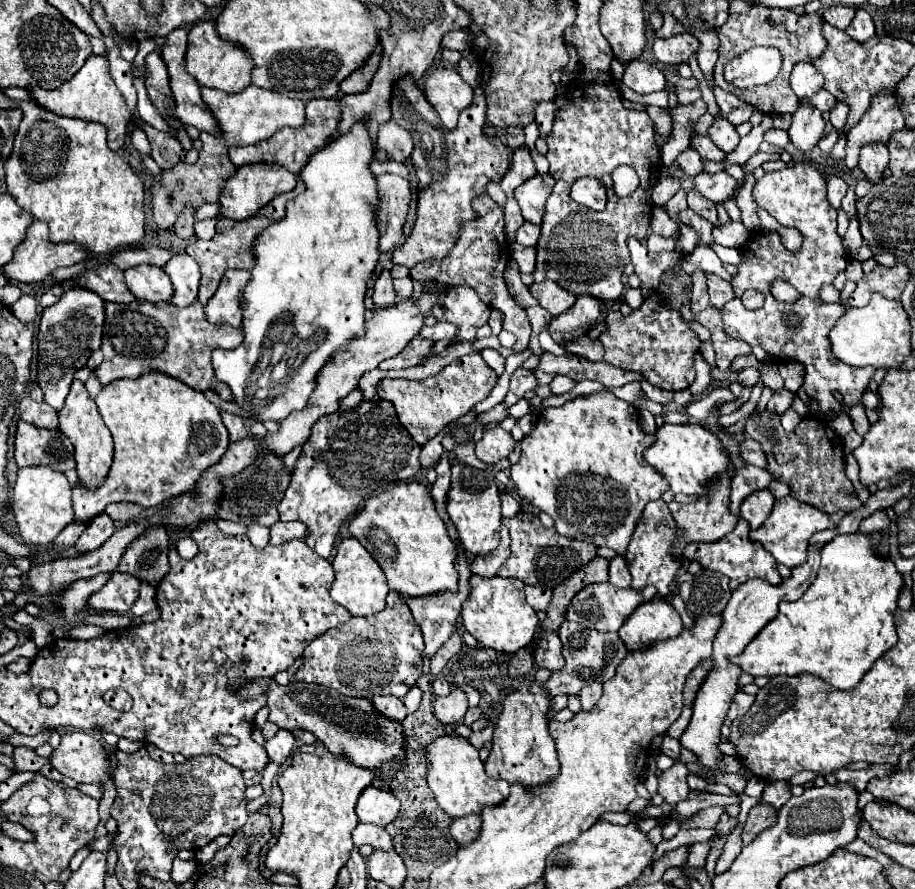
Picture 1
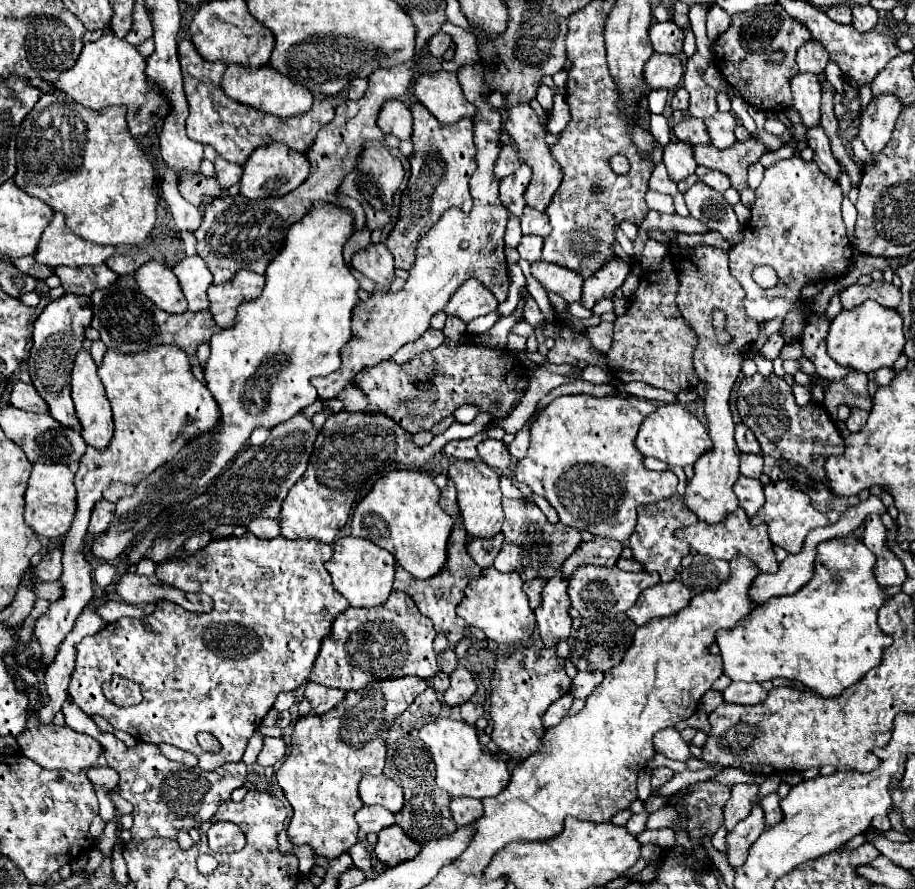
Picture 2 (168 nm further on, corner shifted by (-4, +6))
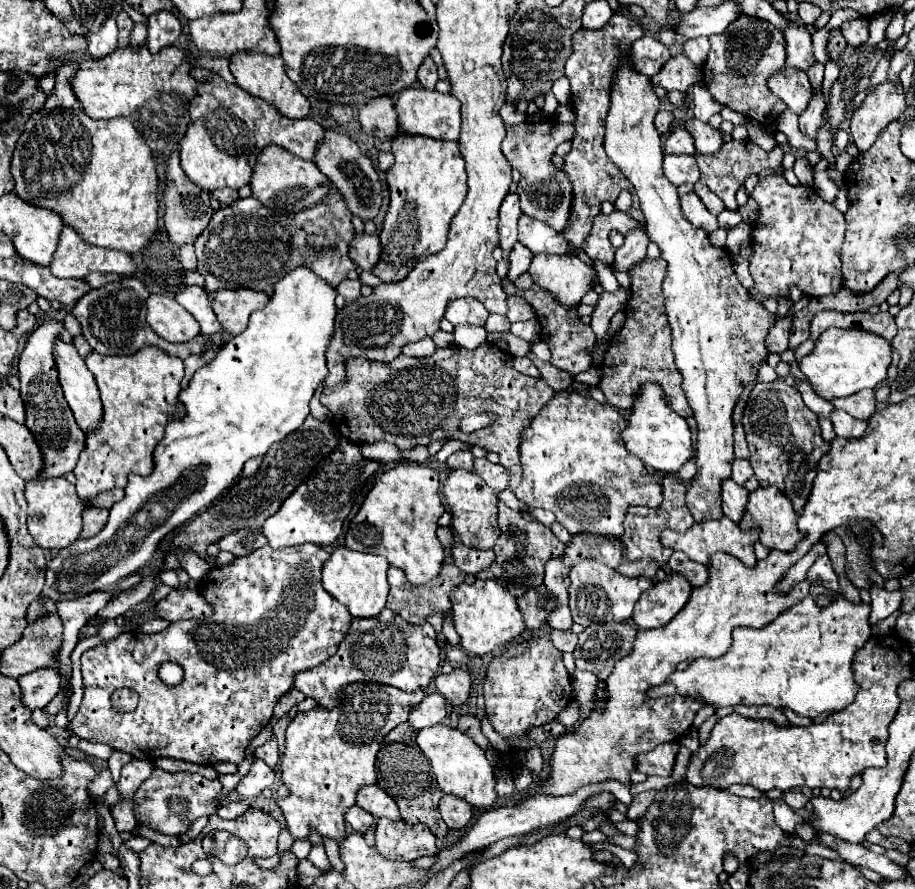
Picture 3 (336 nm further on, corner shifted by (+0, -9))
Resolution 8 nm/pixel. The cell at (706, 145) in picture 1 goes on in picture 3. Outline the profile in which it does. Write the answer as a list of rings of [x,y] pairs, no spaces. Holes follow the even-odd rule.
[[[674,128],[668,134],[666,144],[664,144],[664,150],[668,154],[696,154],[694,140],[692,140],[692,136],[684,128]]]

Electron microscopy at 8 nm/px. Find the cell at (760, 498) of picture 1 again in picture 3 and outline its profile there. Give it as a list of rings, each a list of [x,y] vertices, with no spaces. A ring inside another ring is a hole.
[[[722,480],[722,512],[734,522],[740,522],[748,502],[748,490],[734,480]]]

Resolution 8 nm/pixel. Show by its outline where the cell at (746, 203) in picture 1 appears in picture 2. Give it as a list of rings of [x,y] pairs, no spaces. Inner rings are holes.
[[[750,139],[744,143],[736,141],[732,147],[724,151],[716,149],[714,145],[694,145],[692,151],[694,151],[694,159],[698,161],[698,165],[726,173],[732,181],[732,187],[740,191],[742,203],[752,207],[754,191],[748,187],[746,177],[748,177],[748,165],[758,163],[760,157],[766,153],[766,147],[760,141],[756,139]]]

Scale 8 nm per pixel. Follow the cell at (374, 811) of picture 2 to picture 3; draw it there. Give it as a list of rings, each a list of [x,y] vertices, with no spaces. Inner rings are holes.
[[[352,806],[352,808],[344,814],[344,820],[346,820],[346,824],[348,824],[352,830],[356,830],[356,832],[360,832],[360,834],[366,834],[366,830],[376,824],[376,818],[370,816],[370,812],[364,812],[360,806]]]

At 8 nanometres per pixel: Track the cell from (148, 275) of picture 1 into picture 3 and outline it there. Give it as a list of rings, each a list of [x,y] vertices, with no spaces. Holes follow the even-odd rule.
[[[152,294],[146,300],[148,316],[146,322],[166,342],[182,344],[200,336],[200,326],[174,298]]]

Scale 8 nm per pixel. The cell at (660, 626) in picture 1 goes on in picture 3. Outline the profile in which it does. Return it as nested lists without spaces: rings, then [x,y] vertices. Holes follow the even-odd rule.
[[[668,574],[664,582],[656,582],[654,588],[640,596],[632,614],[632,622],[640,630],[668,624],[686,606],[690,592],[692,584],[684,578],[684,574]]]

